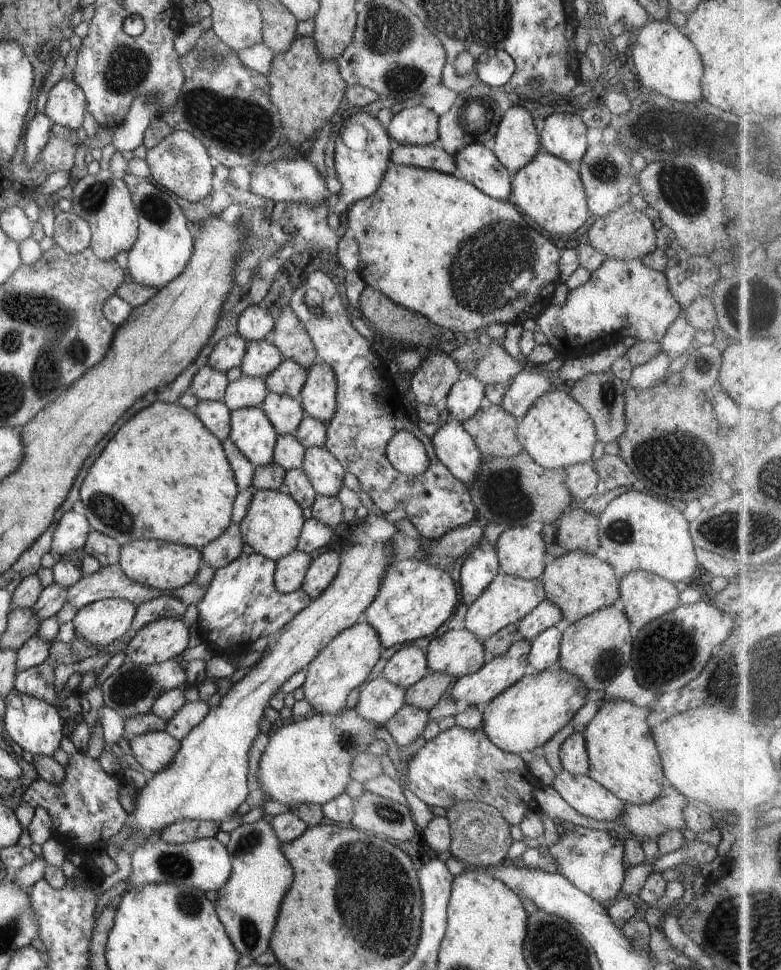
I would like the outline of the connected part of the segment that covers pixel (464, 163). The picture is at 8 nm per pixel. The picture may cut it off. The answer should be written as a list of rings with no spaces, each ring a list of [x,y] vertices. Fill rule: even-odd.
[[[489,144],[465,146],[454,154],[454,164],[454,176],[467,180],[496,200],[510,200],[512,174],[500,164]]]

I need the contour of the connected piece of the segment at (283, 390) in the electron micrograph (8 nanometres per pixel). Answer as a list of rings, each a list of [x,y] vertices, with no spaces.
[[[283,360],[274,372],[268,372],[268,376],[265,376],[264,380],[270,393],[298,397],[307,374],[308,371],[300,364],[296,364],[294,360]]]

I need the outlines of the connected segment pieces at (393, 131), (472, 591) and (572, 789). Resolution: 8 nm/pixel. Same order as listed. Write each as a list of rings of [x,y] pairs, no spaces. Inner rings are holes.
[[[424,105],[405,108],[395,114],[386,130],[397,144],[432,145],[439,138],[439,116]]]
[[[484,542],[470,549],[460,568],[460,600],[470,605],[500,572],[494,544]]]
[[[563,770],[553,778],[551,787],[582,816],[612,822],[624,814],[624,800],[589,776]]]

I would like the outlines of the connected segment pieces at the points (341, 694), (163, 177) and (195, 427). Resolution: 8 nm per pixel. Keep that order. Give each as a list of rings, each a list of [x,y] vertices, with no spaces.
[[[365,620],[340,632],[307,666],[307,677],[302,685],[304,700],[320,714],[344,712],[348,694],[366,682],[370,671],[380,660],[383,650],[378,633]]]
[[[172,131],[157,146],[147,150],[146,158],[142,163],[141,169],[156,185],[170,191],[174,196],[178,195],[181,199],[191,203],[197,203],[200,202],[200,200],[204,200],[204,198],[210,196],[213,191],[211,182],[214,175],[214,166],[210,163],[210,155],[204,144],[202,144],[196,136],[192,136],[190,132]]]
[[[154,402],[134,414],[106,444],[104,452],[92,464],[90,474],[80,487],[80,500],[86,509],[92,531],[108,535],[123,545],[134,540],[154,539],[202,548],[216,540],[232,522],[238,484],[222,443],[202,422],[180,404]]]

